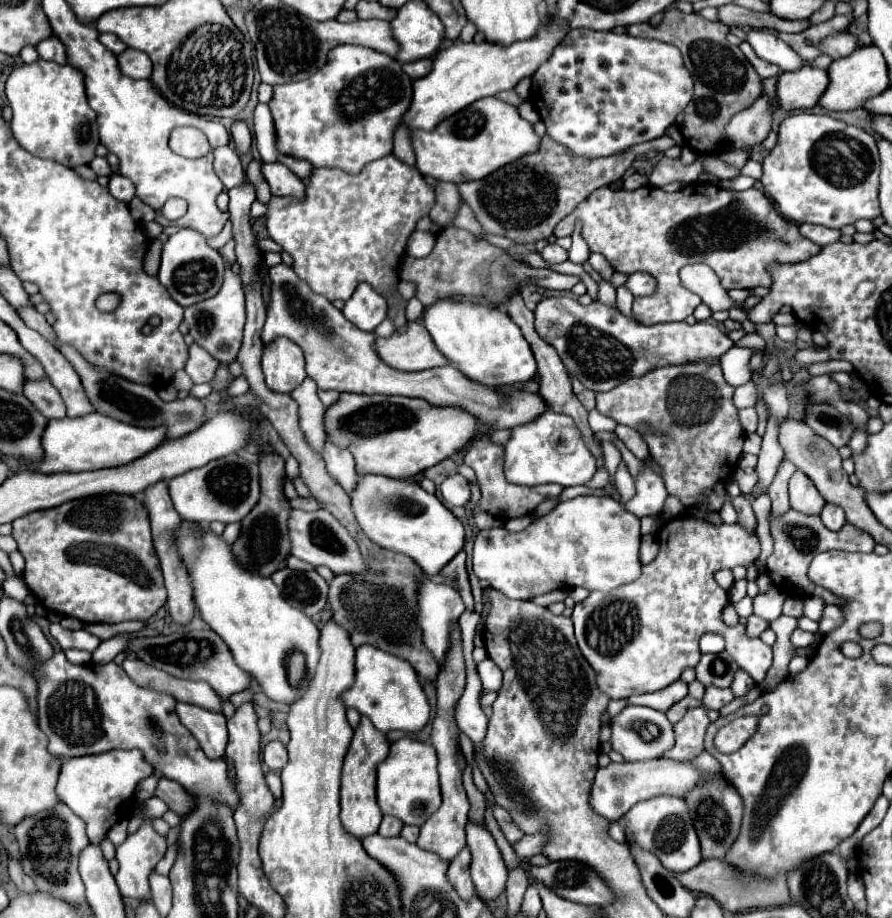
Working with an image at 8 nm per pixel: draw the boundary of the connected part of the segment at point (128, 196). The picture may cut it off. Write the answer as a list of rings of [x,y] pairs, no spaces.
[[[113,173],[111,179],[109,179],[109,193],[119,201],[129,203],[135,197],[135,187],[131,185],[131,181],[127,177],[123,177],[119,173]]]

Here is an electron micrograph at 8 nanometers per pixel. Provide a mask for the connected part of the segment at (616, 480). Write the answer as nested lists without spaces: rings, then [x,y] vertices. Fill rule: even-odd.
[[[623,461],[619,463],[617,473],[613,475],[613,485],[615,485],[617,491],[619,491],[619,495],[621,495],[621,503],[623,503],[623,505],[635,495],[635,483],[633,483],[633,477],[629,475],[627,465],[625,465]]]

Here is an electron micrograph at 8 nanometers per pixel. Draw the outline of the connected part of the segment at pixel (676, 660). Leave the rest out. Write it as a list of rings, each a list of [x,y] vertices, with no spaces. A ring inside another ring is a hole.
[[[677,517],[659,529],[659,555],[649,565],[643,565],[643,575],[613,591],[591,591],[589,597],[575,605],[573,623],[575,637],[583,657],[597,673],[599,689],[611,699],[627,699],[631,695],[661,691],[675,683],[687,667],[699,663],[699,637],[703,633],[719,633],[726,641],[726,651],[757,681],[761,683],[767,669],[773,663],[773,649],[760,638],[745,635],[745,627],[727,627],[723,623],[723,609],[729,605],[729,595],[721,589],[713,573],[719,569],[731,569],[737,565],[751,565],[761,553],[761,543],[755,531],[747,531],[741,525],[711,525],[693,517]],[[631,605],[639,619],[631,619]]]

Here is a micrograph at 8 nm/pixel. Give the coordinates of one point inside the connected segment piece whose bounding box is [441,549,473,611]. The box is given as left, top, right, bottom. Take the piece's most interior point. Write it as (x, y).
(455, 569)

